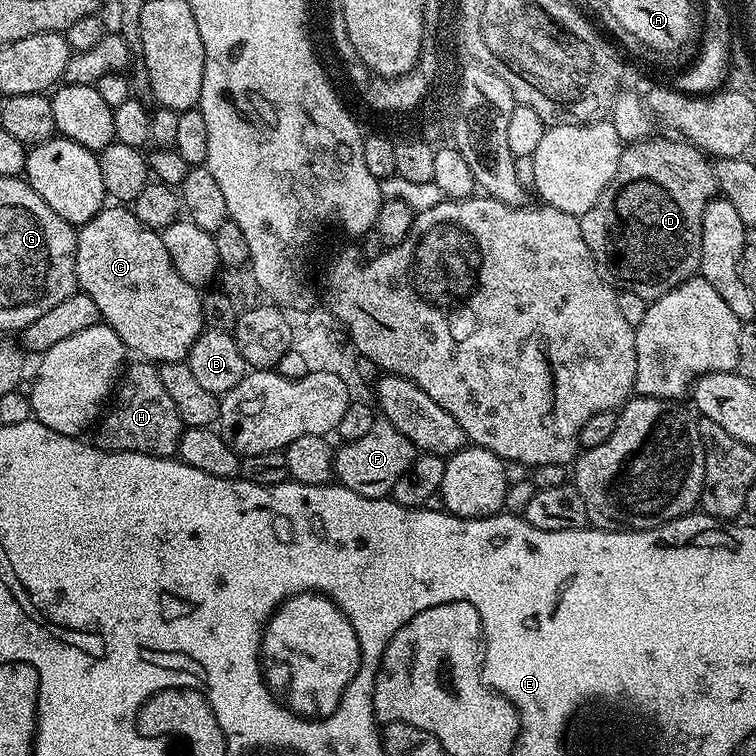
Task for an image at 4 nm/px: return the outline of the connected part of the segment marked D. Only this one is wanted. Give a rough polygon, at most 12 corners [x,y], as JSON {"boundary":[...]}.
{"boundary":[[621,151],[578,217],[600,275],[658,299],[697,275],[709,157]]}

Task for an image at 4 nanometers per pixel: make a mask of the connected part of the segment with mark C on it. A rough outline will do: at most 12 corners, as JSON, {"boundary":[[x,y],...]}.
{"boundary":[[105,206],[76,283],[129,353],[187,361],[201,293],[155,228]]}

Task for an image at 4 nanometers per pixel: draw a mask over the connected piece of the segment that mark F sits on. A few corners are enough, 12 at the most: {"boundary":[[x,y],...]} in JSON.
{"boundary":[[383,418],[334,452],[335,479],[383,500],[418,455]]}

